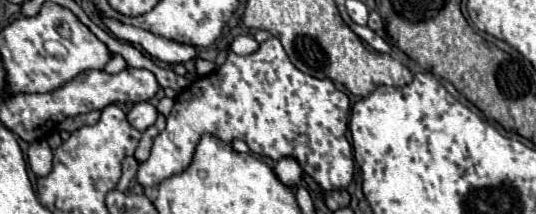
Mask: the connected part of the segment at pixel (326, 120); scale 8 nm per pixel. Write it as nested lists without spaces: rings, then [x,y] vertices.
[[[271,37],[265,43],[261,43],[257,53],[241,57],[231,51],[227,55],[227,61],[219,69],[215,69],[215,73],[209,73],[207,77],[199,77],[195,83],[191,83],[185,91],[177,95],[175,107],[167,117],[167,127],[153,141],[151,157],[139,165],[137,181],[143,187],[153,187],[167,177],[185,171],[193,159],[193,151],[201,135],[213,133],[225,143],[231,143],[233,139],[241,139],[249,145],[251,153],[271,157],[273,161],[279,161],[281,157],[291,157],[299,161],[301,169],[307,175],[311,175],[321,185],[323,191],[341,189],[351,183],[355,171],[353,147],[347,141],[349,111],[351,111],[349,97],[343,91],[339,91],[331,79],[321,81],[301,73],[289,61],[281,41]]]

